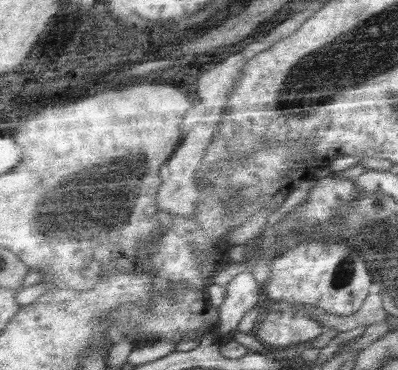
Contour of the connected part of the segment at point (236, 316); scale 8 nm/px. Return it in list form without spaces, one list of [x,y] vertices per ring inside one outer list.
[[[251,271],[240,272],[226,284],[226,296],[218,306],[220,323],[214,330],[219,338],[224,339],[224,343],[233,340],[242,317],[262,299],[260,285]]]

